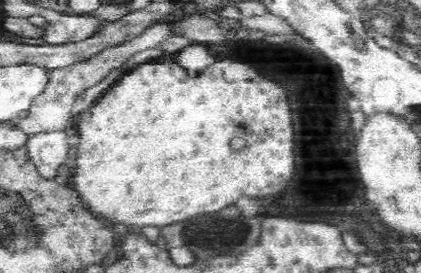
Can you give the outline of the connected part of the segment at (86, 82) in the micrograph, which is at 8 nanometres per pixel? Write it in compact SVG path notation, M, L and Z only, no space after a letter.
M157 23L156 26L149 28L146 32L130 40L130 42L124 42L116 48L108 48L104 50L102 54L90 58L88 62L80 62L80 64L74 64L68 66L68 68L60 68L58 70L51 70L50 72L50 84L46 88L44 94L40 94L32 108L30 108L29 115L26 118L17 119L16 124L20 125L22 130L26 131L29 135L40 134L45 132L58 132L64 131L70 118L72 117L72 107L75 103L76 97L82 94L84 90L96 86L105 76L110 74L111 70L118 68L125 60L128 60L135 52L141 50L148 50L148 48L154 48L155 44L163 38L166 38L169 34L167 32L167 26L165 23Z

